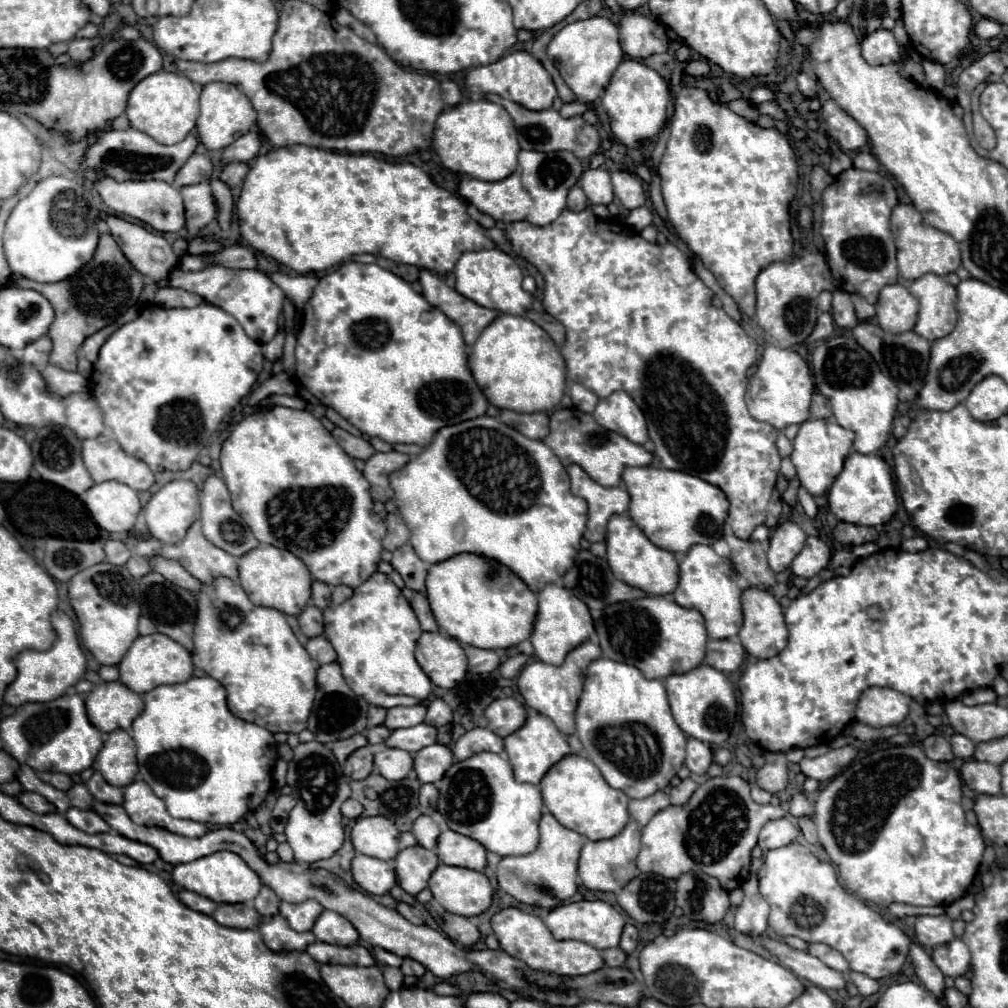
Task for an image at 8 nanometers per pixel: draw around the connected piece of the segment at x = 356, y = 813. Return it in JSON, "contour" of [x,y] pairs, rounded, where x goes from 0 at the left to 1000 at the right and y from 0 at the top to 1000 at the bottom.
{"contour":[[[343,794],[341,798],[339,798],[339,808],[343,810],[343,812],[347,812],[347,813],[351,813],[351,812],[357,812],[359,810],[359,806],[361,806],[361,800],[357,798],[357,796],[353,796],[353,794]]]}

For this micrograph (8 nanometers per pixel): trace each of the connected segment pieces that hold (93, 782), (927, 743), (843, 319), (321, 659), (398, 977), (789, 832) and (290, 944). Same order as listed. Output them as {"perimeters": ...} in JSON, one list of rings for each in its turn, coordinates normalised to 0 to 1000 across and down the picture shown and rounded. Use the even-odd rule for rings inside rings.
{"perimeters":[[[[95,764],[91,768],[91,772],[85,776],[89,788],[97,794],[97,796],[103,796],[103,798],[121,798],[123,794],[123,788],[121,788],[121,782],[115,782],[115,780],[109,780],[101,768]]],[[[925,728],[925,730],[917,732],[915,742],[917,742],[917,748],[923,754],[929,754],[929,756],[942,756],[946,752],[942,736],[937,730],[931,730],[931,728]]],[[[837,288],[825,290],[825,315],[833,325],[847,325],[851,321],[851,315],[847,312],[847,304],[843,298],[843,292]]],[[[313,631],[313,633],[308,633],[306,639],[304,639],[304,645],[308,649],[310,655],[313,655],[315,659],[327,659],[333,655],[333,649],[331,649],[331,643],[327,641],[327,637],[321,633],[321,631]]],[[[381,958],[379,960],[381,964],[381,974],[387,982],[397,982],[399,980],[399,972],[401,972],[401,966],[397,964],[397,960],[387,960],[387,958]]],[[[772,812],[772,813],[764,813],[758,817],[752,829],[752,839],[758,845],[762,845],[762,843],[788,835],[792,829],[794,829],[794,821],[788,815],[784,815],[782,812]]],[[[278,907],[270,909],[264,915],[260,915],[256,923],[258,923],[264,938],[272,944],[278,944],[278,942],[304,942],[304,938],[313,933],[310,925],[290,923]]]]}

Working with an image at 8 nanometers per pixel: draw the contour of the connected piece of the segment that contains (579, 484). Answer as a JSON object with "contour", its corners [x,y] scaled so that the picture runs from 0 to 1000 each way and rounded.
{"contour":[[[567,460],[562,464],[567,480],[567,490],[583,498],[583,520],[579,534],[583,538],[597,538],[601,534],[601,520],[607,510],[621,508],[625,492],[617,482],[601,484],[589,478],[575,462]]]}

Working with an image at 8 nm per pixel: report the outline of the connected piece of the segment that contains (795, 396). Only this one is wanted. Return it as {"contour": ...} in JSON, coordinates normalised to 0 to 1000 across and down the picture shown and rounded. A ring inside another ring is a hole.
{"contour":[[[760,341],[756,359],[750,371],[742,379],[740,401],[744,411],[754,419],[762,419],[768,425],[778,427],[784,421],[796,421],[798,417],[802,417],[806,391],[808,391],[808,379],[798,355],[788,347],[776,347],[774,343]]]}

